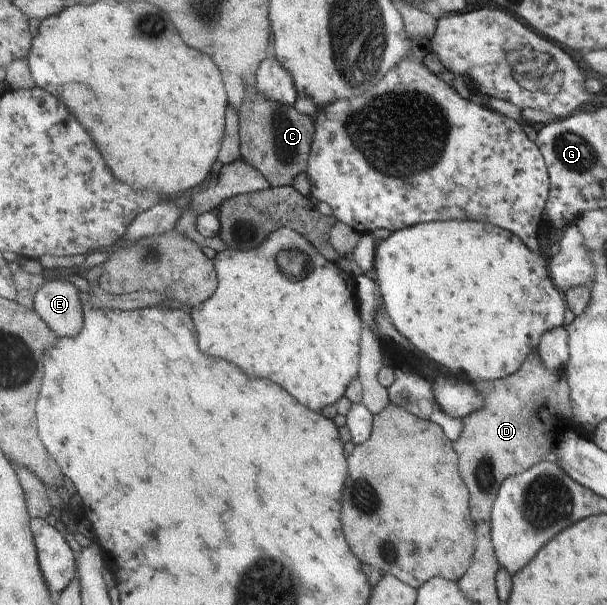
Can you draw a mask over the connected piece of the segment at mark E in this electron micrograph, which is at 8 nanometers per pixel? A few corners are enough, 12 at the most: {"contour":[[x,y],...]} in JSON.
{"contour":[[61,277],[36,293],[35,311],[59,338],[86,319],[80,293]]}

